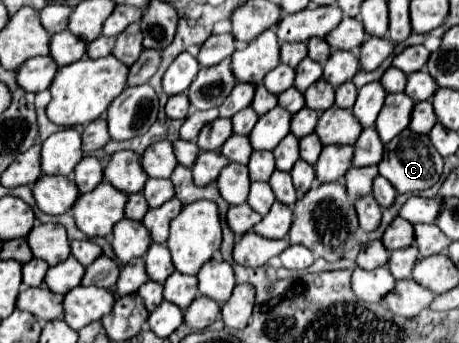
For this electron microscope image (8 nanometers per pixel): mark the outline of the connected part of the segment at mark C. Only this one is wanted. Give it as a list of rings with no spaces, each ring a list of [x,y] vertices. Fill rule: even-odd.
[[[411,129],[399,133],[391,143],[385,145],[385,157],[379,163],[379,173],[399,191],[399,193],[419,193],[433,187],[443,173],[443,157],[431,147],[427,135],[415,135]]]

